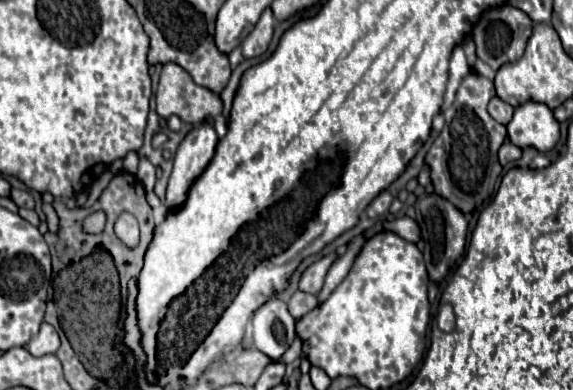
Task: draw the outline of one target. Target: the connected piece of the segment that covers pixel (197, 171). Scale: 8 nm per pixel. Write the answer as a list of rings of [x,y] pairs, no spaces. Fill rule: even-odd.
[[[208,123],[200,125],[200,129],[192,129],[184,137],[184,141],[180,143],[174,155],[174,169],[168,181],[168,191],[166,191],[168,211],[174,211],[182,207],[182,203],[186,203],[186,195],[192,183],[210,165],[216,145],[218,145],[218,137],[214,133],[214,127]]]

